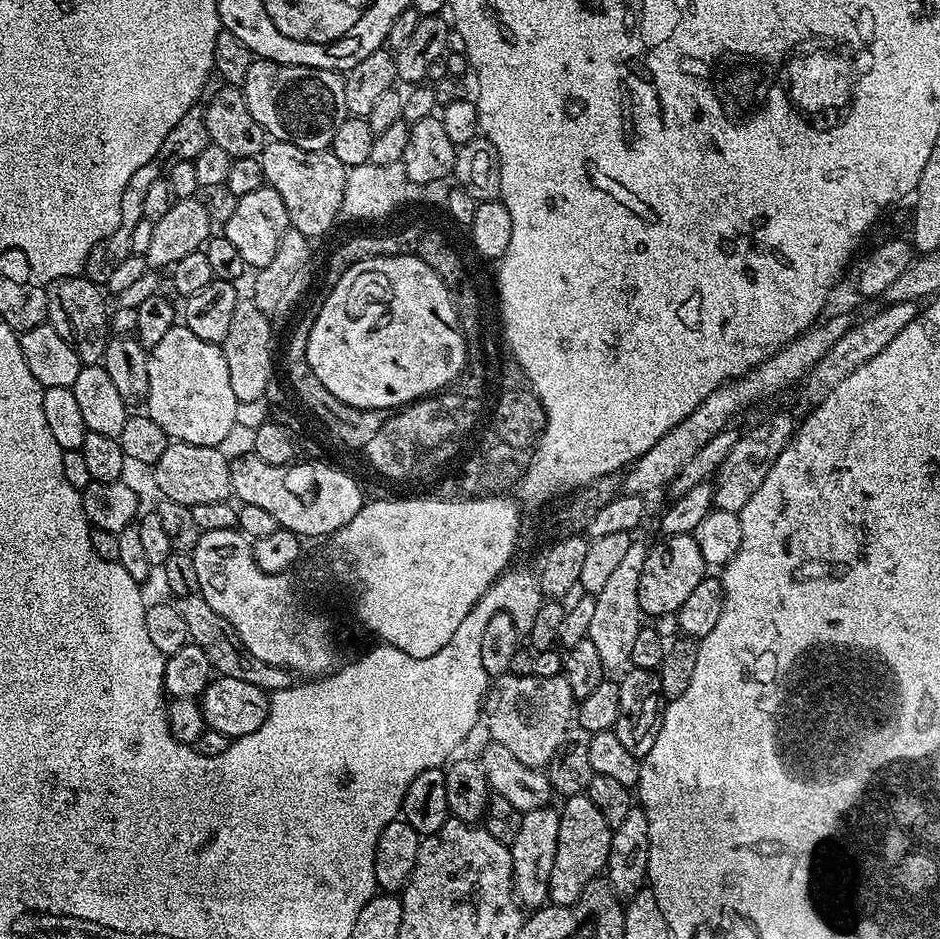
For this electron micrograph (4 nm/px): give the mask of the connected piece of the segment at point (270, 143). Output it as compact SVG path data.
M269 139L259 154L267 187L278 190L286 206L288 223L309 238L328 232L341 215L342 194L346 190L348 169L331 150L311 152L285 140Z

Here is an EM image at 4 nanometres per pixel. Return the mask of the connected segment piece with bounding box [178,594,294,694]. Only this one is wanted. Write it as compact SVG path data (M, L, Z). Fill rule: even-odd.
M199 594L179 597L178 607L182 618L186 618L188 635L191 643L202 646L206 650L206 658L210 658L213 669L221 676L238 678L241 682L254 682L254 686L264 689L269 694L279 693L282 688L291 688L294 684L293 673L286 668L279 668L261 660L254 660L246 650L246 646L238 638L234 626L222 618L222 614L214 611Z

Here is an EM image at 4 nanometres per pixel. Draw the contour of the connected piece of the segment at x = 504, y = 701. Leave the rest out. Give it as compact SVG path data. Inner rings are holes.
M563 674L554 678L542 678L541 676L497 676L491 681L490 687L484 697L482 705L482 720L486 725L488 723L488 732L493 741L502 746L506 746L506 750L510 750L510 754L514 754L514 758L518 758L518 762L526 762L526 766L531 768L543 769L550 762L550 758L554 758L554 750L558 750L558 746L562 746L562 738L568 733L570 725L574 720L574 701L572 691L566 682ZM520 694L526 694L526 698L520 702Z

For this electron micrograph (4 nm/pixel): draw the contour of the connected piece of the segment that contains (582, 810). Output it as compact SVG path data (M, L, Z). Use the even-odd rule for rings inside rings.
M586 794L567 797L563 804L564 808L559 809L558 850L554 854L554 870L550 870L548 879L548 900L553 904L574 902L589 882L607 869L613 833L598 806L594 806Z

